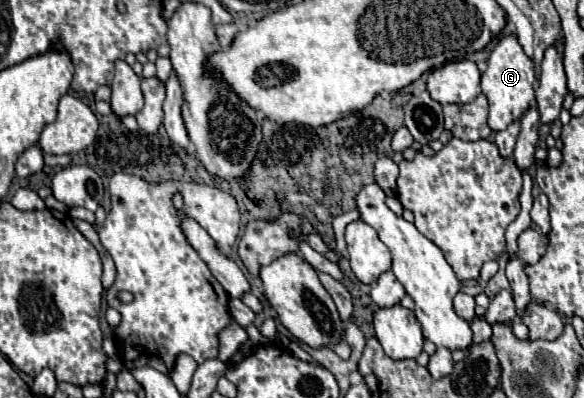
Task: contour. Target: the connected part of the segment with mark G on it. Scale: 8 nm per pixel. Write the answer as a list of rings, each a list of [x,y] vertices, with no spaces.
[[[513,35],[501,39],[487,59],[487,71],[481,75],[481,89],[483,89],[485,97],[489,99],[487,125],[493,131],[503,131],[509,123],[519,121],[521,115],[531,107],[531,103],[535,99],[533,81],[535,81],[533,61],[525,55],[519,41]]]

